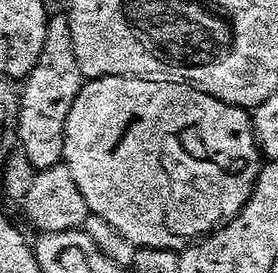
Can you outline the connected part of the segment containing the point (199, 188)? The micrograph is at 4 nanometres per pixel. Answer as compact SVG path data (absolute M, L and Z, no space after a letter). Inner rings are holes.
M98 76L85 79L81 83L78 98L74 98L70 114L66 114L62 162L74 177L74 186L82 190L84 205L88 207L89 213L110 222L114 230L118 230L131 244L141 248L172 248L175 240L203 238L215 232L220 225L229 224L250 198L256 176L262 167L260 149L256 146L256 136L252 132L252 117L245 109L222 102L202 90L193 88L191 84L154 82L133 76Z

